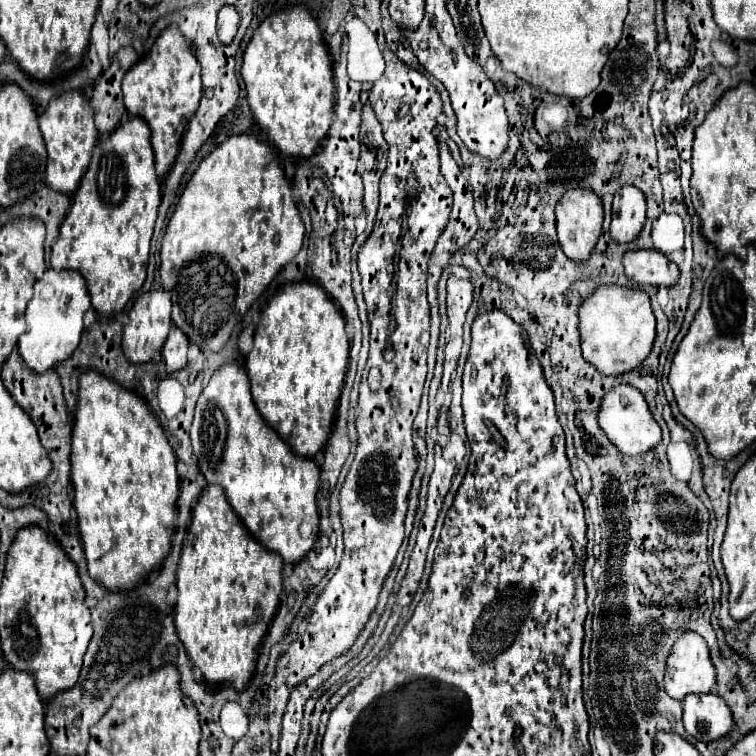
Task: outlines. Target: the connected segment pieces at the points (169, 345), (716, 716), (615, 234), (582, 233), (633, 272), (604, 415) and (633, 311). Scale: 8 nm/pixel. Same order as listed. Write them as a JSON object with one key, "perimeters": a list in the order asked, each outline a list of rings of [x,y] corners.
{"perimeters":[[[[172,326],[170,334],[168,334],[168,340],[162,348],[162,360],[164,360],[168,372],[176,372],[176,370],[186,368],[186,364],[188,364],[186,350],[188,350],[186,334],[182,334],[182,330]]],[[[688,694],[682,700],[682,720],[686,732],[696,740],[712,742],[724,738],[732,728],[732,714],[726,702],[716,694]]],[[[622,186],[618,194],[614,194],[612,204],[612,224],[610,236],[616,242],[632,242],[640,234],[646,220],[646,200],[640,188]]],[[[572,188],[566,190],[564,196],[558,200],[556,208],[556,224],[558,224],[558,240],[568,258],[576,262],[586,262],[590,256],[590,250],[594,248],[594,242],[598,240],[600,228],[602,228],[602,200],[592,192],[584,188]]],[[[656,248],[628,250],[624,254],[624,270],[636,286],[672,286],[680,274],[678,266]]],[[[628,384],[614,386],[602,396],[600,408],[598,408],[598,424],[600,424],[602,432],[608,436],[608,440],[614,446],[618,446],[618,450],[626,456],[642,456],[646,450],[654,448],[662,438],[660,426],[652,418],[652,412],[650,412],[642,392]]],[[[602,284],[594,288],[588,298],[578,308],[578,332],[580,332],[580,348],[584,360],[588,360],[598,372],[602,374],[622,374],[640,366],[652,350],[656,338],[656,318],[650,308],[650,298],[642,288],[630,286],[616,286],[616,284]]]]}

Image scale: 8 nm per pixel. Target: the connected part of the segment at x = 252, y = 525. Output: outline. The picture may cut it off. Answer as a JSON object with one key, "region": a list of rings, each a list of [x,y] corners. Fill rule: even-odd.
{"region":[[[224,364],[214,372],[210,384],[198,398],[190,438],[200,472],[204,474],[208,484],[218,484],[224,488],[232,510],[242,522],[246,522],[246,530],[254,534],[254,538],[266,550],[280,554],[286,564],[302,562],[314,548],[320,526],[320,512],[316,504],[320,470],[310,458],[298,458],[296,454],[290,454],[290,446],[286,446],[286,442],[282,442],[282,438],[278,438],[278,434],[274,434],[274,430],[270,430],[266,422],[262,422],[262,416],[252,402],[250,382],[242,366]]]}

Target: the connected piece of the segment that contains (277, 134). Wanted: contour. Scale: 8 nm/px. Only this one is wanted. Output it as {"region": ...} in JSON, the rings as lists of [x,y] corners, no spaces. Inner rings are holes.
{"region":[[[294,8],[294,12],[278,12],[266,18],[254,32],[244,52],[242,78],[248,90],[250,110],[256,124],[266,132],[268,140],[284,154],[292,158],[310,158],[320,142],[326,138],[334,112],[334,80],[332,60],[322,40],[322,32],[306,8]]]}

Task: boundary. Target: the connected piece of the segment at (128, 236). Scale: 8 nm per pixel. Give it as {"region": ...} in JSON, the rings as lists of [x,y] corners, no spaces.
{"region":[[[132,116],[128,122],[118,126],[104,144],[96,144],[90,168],[74,194],[72,208],[60,226],[60,236],[52,246],[52,268],[62,272],[66,268],[80,272],[86,278],[88,292],[96,314],[110,318],[114,310],[122,310],[134,292],[140,290],[146,278],[146,262],[150,238],[160,206],[160,182],[156,176],[156,162],[150,144],[148,124]]]}

